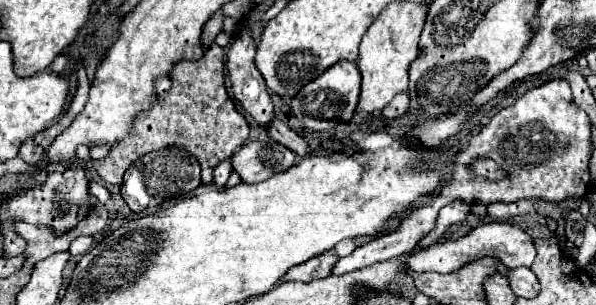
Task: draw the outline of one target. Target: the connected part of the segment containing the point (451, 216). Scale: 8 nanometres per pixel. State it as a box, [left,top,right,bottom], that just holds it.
[419,201,471,247]

